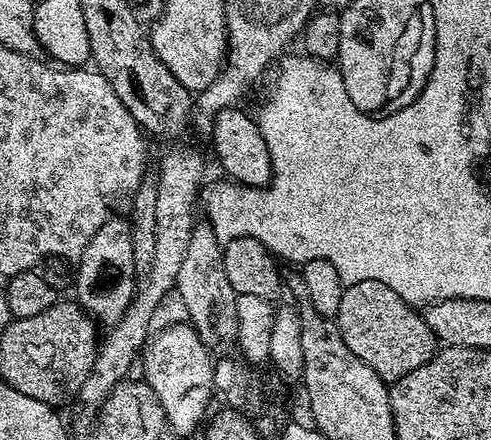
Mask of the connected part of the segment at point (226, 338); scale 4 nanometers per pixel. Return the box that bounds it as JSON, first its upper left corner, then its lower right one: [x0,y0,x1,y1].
[175,227,239,350]

